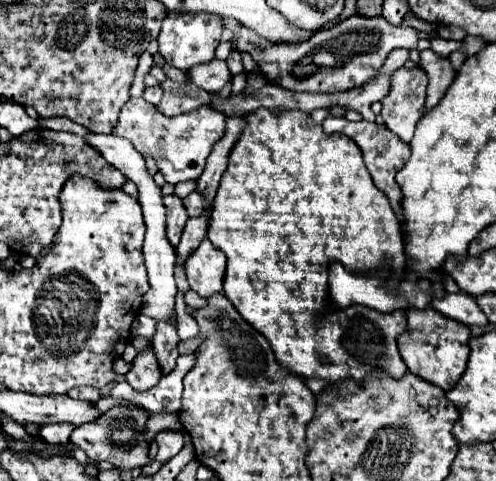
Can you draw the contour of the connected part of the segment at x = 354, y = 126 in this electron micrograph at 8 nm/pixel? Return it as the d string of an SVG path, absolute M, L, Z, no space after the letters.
M329 116L329 118L325 118L325 122L323 122L323 130L325 130L327 134L331 134L331 132L343 132L343 134L349 136L353 142L357 142L357 146L359 146L361 152L363 152L365 166L367 166L367 170L371 172L371 178L373 178L375 186L385 192L385 196L387 196L389 202L391 202L391 208L395 210L397 216L401 216L401 190L399 190L399 186L397 186L397 182L395 182L395 174L397 174L397 170L403 168L405 162L409 160L409 154L411 154L409 144L405 144L399 136L391 134L391 132L387 130L387 126L383 126L383 124L371 124L371 122L367 122L367 120L349 122L349 120L345 120L345 118Z

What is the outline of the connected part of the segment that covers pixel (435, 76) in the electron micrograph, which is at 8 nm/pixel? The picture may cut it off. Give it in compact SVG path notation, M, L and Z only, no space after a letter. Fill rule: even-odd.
M423 50L421 52L421 64L419 64L427 76L429 76L429 86L427 86L427 102L425 110L431 110L437 106L437 102L443 98L445 90L451 86L455 78L455 70L451 68L449 60L439 58L433 50Z

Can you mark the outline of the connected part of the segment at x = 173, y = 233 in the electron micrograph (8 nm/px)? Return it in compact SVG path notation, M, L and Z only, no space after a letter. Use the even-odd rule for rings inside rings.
M165 196L163 204L167 208L167 240L171 246L177 246L187 222L187 212L183 210L183 202L177 196Z

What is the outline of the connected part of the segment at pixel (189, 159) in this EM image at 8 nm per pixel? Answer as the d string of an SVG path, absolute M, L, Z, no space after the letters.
M131 98L121 110L113 134L127 138L141 156L151 156L157 164L157 170L165 176L165 182L175 186L179 182L197 180L201 176L213 144L225 134L225 116L203 106L187 114L167 118L143 98Z

